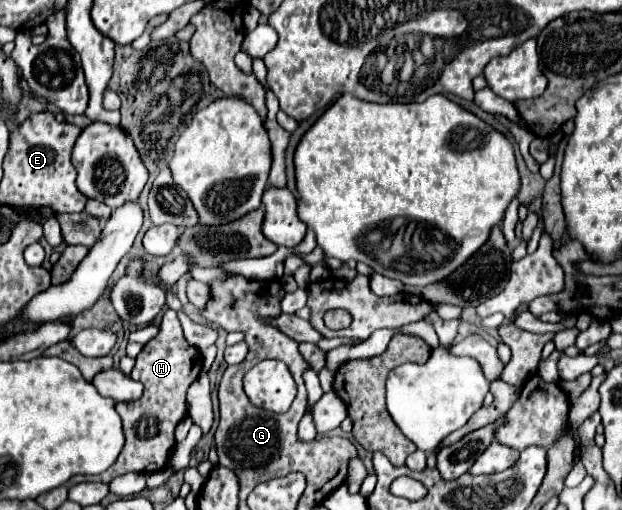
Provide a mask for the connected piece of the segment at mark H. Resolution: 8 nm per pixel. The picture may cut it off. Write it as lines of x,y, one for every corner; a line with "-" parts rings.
166,310
160,322
160,332
142,348
136,356
136,366
132,378
144,384
144,394
132,402
118,402
116,412
124,424
124,448
118,460
98,476
86,476
92,482
110,484
116,476
126,472
154,472
162,470
168,460
168,452
174,444
174,428
186,416
186,390
198,378
202,368
202,358
196,348
192,348
184,336
174,310

